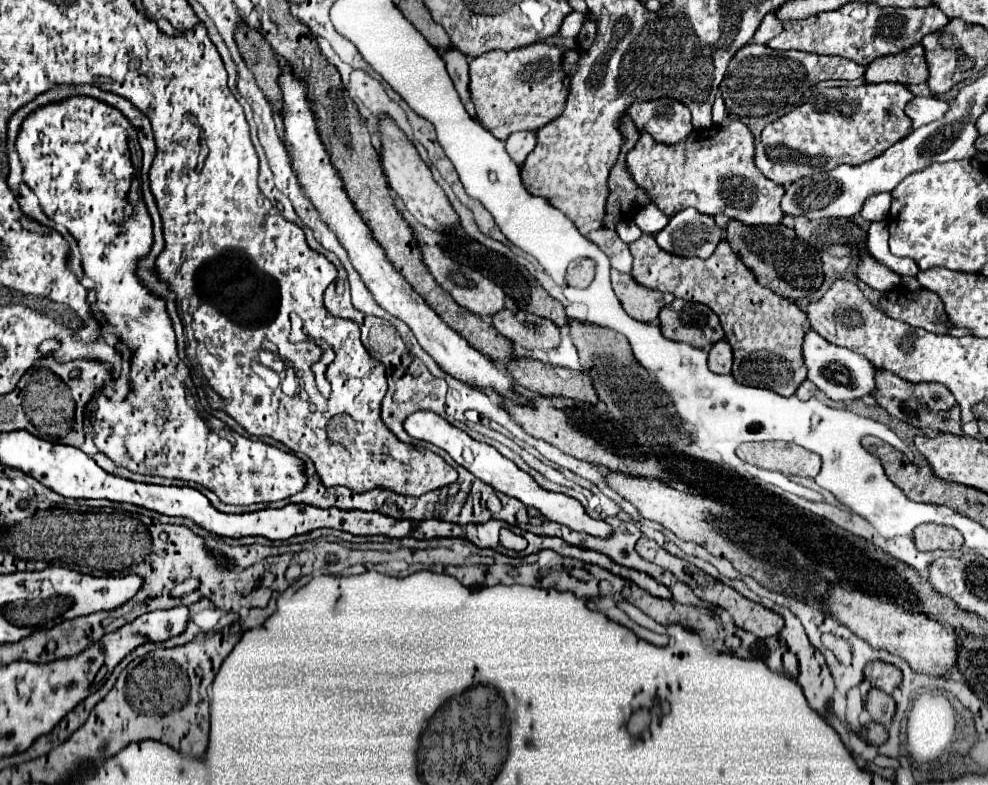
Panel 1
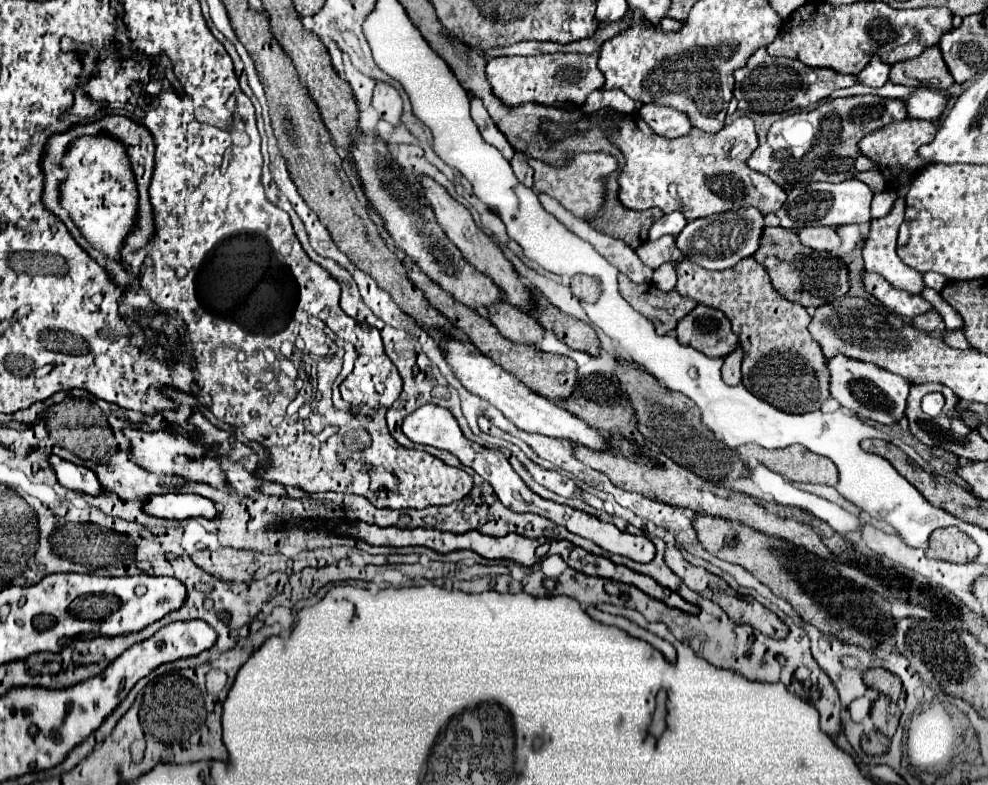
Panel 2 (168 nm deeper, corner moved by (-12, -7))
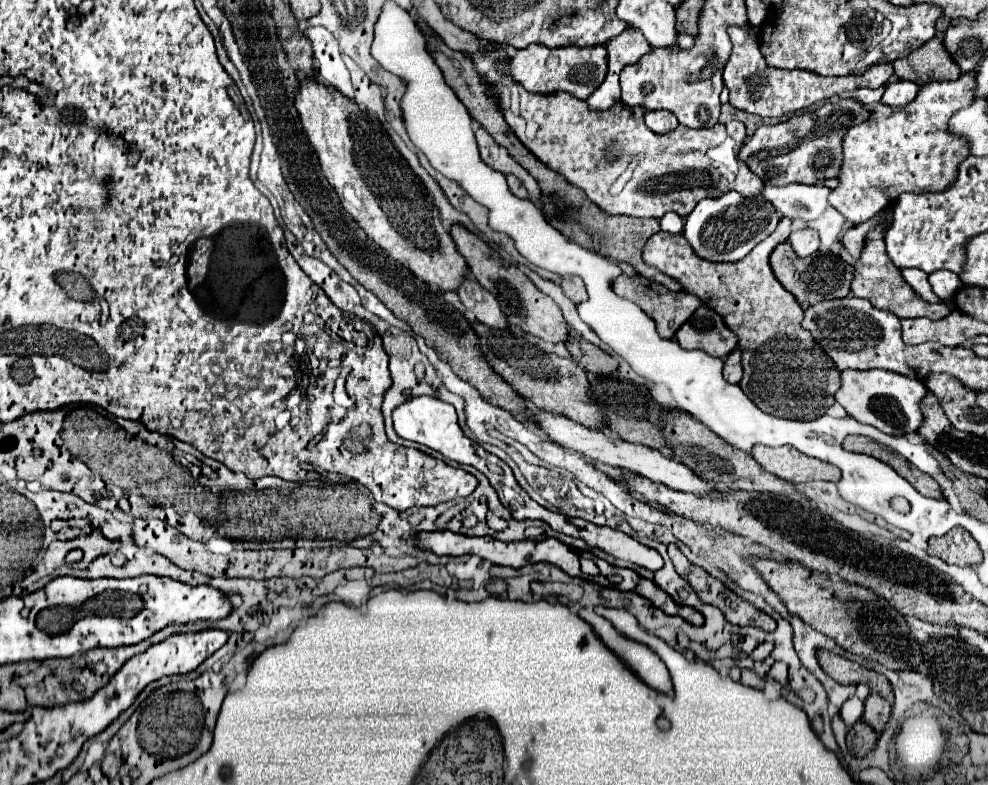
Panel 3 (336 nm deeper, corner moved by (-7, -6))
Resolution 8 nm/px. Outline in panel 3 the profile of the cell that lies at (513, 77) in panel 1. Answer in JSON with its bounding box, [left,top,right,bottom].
[499,44,607,100]

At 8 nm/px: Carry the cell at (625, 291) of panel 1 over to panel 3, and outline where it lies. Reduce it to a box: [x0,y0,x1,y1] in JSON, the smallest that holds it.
[613,274,701,340]

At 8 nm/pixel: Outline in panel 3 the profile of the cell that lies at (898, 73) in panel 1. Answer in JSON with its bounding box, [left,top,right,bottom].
[893,36,961,86]

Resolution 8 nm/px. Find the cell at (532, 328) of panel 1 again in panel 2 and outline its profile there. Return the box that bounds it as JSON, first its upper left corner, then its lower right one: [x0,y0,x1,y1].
[488,301,544,345]

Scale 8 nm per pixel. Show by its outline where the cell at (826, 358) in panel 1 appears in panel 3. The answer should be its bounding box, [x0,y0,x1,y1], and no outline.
[835,370,927,436]

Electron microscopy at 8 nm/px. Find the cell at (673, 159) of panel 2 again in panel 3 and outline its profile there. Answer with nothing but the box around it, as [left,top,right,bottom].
[469,46,763,218]

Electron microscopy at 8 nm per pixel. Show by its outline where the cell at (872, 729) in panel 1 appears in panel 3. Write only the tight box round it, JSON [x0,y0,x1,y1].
[847,722,877,756]

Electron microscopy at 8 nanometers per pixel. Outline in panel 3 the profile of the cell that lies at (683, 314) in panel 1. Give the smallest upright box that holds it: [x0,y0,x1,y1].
[675,306,737,358]

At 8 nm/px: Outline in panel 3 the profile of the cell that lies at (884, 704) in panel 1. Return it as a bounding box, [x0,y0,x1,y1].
[863,694,891,732]

